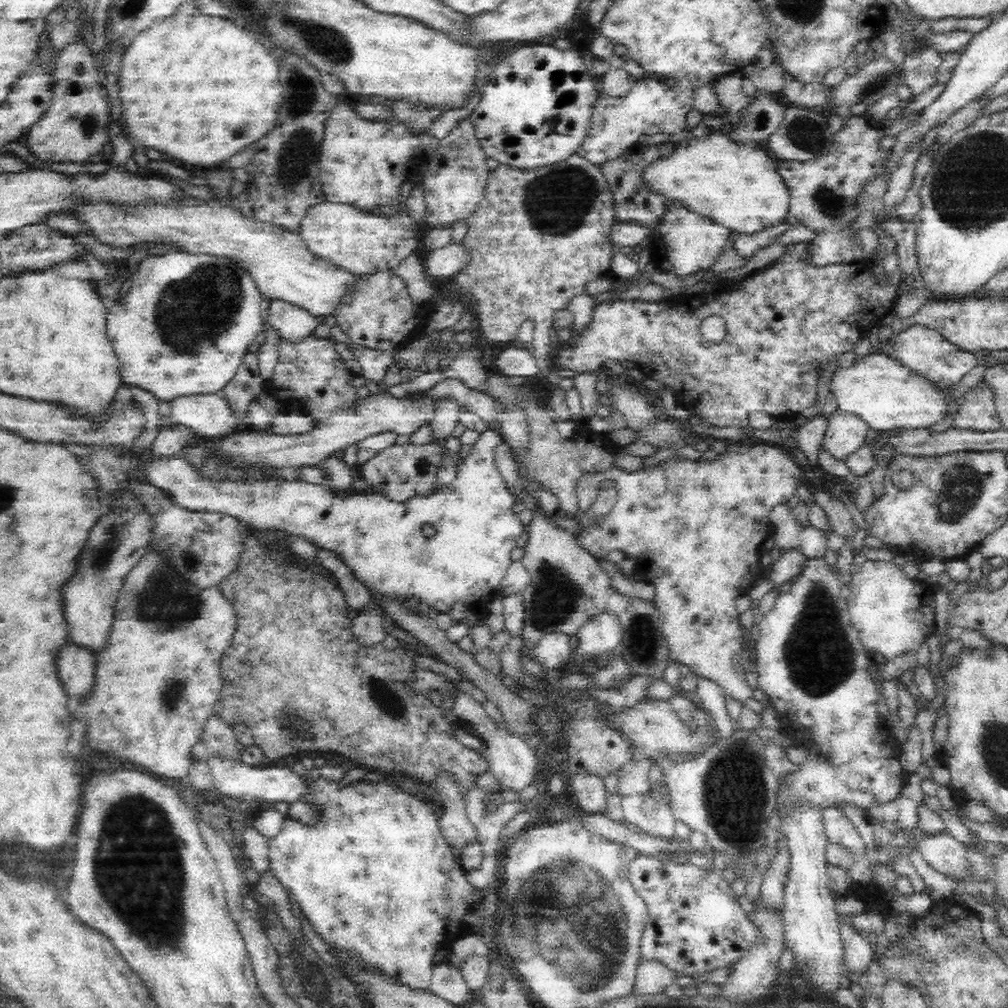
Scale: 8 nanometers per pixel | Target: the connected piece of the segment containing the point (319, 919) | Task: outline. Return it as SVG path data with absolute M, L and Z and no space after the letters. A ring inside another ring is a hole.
M306 774L300 775L302 790L298 794L298 800L311 810L309 819L290 819L286 817L280 834L268 842L270 870L274 876L288 890L293 904L299 906L306 918L315 926L320 936L324 935L330 941L340 940L340 944L348 944L350 948L356 948L358 952L364 952L366 961L380 963L386 971L396 973L404 983L423 989L429 988L431 970L433 965L433 954L436 947L449 947L450 943L462 934L462 918L464 914L471 912L475 906L481 903L478 889L472 888L465 879L460 865L457 865L457 852L435 831L436 815L430 805L420 801L419 798L409 796L388 786L388 784L368 784L354 782L352 784L341 784L336 778L308 778Z

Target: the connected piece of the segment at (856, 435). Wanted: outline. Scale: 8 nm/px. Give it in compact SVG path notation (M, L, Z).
M838 410L828 414L827 425L818 441L817 452L832 454L838 460L845 460L863 446L867 426L852 414Z

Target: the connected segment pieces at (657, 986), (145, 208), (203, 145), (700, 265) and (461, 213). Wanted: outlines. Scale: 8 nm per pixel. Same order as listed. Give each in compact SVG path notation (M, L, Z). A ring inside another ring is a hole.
M640 962L636 966L631 992L638 996L656 996L683 975L678 969L657 962Z
M70 193L67 202L58 211L74 218L82 228L88 228L105 245L122 249L151 242L169 246L176 252L227 259L251 277L262 295L294 302L315 318L332 314L342 292L341 284L352 278L313 256L297 233L280 231L269 222L240 216L232 207L132 203L112 197L90 197L86 193Z
M173 15L166 20L158 20L158 23L152 24L152 28L140 34L140 40L134 40L130 48L123 52L120 74L122 84L122 98L124 98L124 108L126 108L126 120L130 122L130 132L134 138L138 138L142 144L166 150L182 160L194 162L194 164L214 164L216 160L230 158L232 154L238 154L244 150L248 144L268 136L268 133L276 126L276 118L280 114L282 102L284 102L284 84L280 78L280 62L278 58L245 27L236 26L230 22L229 18L220 18L214 15Z
M679 203L669 204L667 210L662 213L662 226L654 225L652 230L662 232L666 236L662 236L662 246L664 246L664 256L670 264L660 264L660 270L670 276L672 282L684 282L690 276L696 276L700 272L718 268L722 252L728 246L735 246L737 242L737 234L734 230L714 224L711 220L692 214Z
M466 118L459 120L446 136L439 138L436 150L429 155L428 175L421 180L424 194L424 224L430 229L452 230L452 224L462 222L472 216L477 204L484 198L490 168L486 165L487 155L473 134L471 122Z

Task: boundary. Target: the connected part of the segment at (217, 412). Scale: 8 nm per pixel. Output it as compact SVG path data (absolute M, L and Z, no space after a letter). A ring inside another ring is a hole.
M220 394L176 395L168 400L170 418L201 437L221 437L232 430L231 416Z

